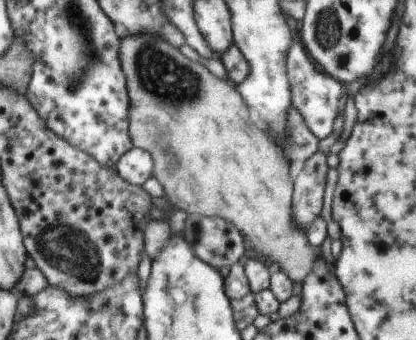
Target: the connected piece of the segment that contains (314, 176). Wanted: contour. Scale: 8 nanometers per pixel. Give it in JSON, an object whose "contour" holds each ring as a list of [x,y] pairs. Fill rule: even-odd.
{"contour":[[[318,152],[306,161],[304,169],[296,176],[294,182],[294,204],[291,206],[291,216],[297,228],[304,232],[322,211],[326,176],[330,169],[327,166],[327,155]]]}

